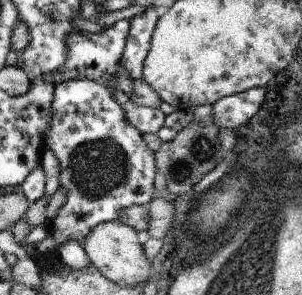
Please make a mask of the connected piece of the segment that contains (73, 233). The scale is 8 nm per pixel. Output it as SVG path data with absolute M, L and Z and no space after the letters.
M114 73L112 79L108 79L108 83L104 83L104 81L98 83L98 81L92 81L92 79L70 79L63 83L58 83L54 89L52 115L50 115L52 117L52 123L48 125L50 129L46 131L44 143L45 147L50 149L58 157L58 163L60 163L60 189L63 189L66 194L66 202L60 207L56 217L51 219L50 236L54 238L57 247L62 245L64 241L68 241L68 239L76 239L78 243L82 243L94 227L98 227L102 223L119 220L122 211L126 207L132 207L132 205L149 205L154 199L153 197L156 193L154 182L157 170L155 165L155 152L149 149L148 144L142 137L142 133L136 127L132 127L132 123L128 123L126 113L124 113L124 107L120 107L118 99L116 99L116 91L120 91L119 83L117 73Z

